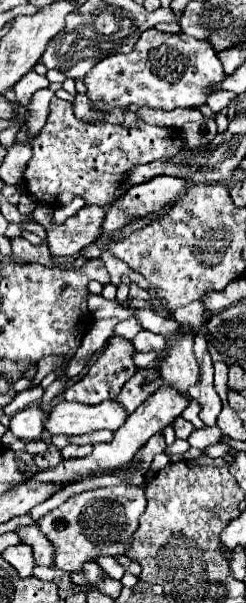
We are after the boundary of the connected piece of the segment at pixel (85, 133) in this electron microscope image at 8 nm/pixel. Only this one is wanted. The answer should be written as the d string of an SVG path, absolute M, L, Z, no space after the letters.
M54 96L50 102L50 114L48 114L46 126L32 140L32 158L24 170L24 186L30 196L34 196L38 202L48 206L70 202L76 196L86 198L86 204L106 206L114 198L114 192L124 172L128 172L132 166L138 166L138 164L148 164L156 160L166 162L172 156L176 156L180 148L182 148L182 138L178 136L176 128L158 128L144 122L138 128L124 128L120 124L110 124L110 122L86 124L74 116L72 102L66 102Z

